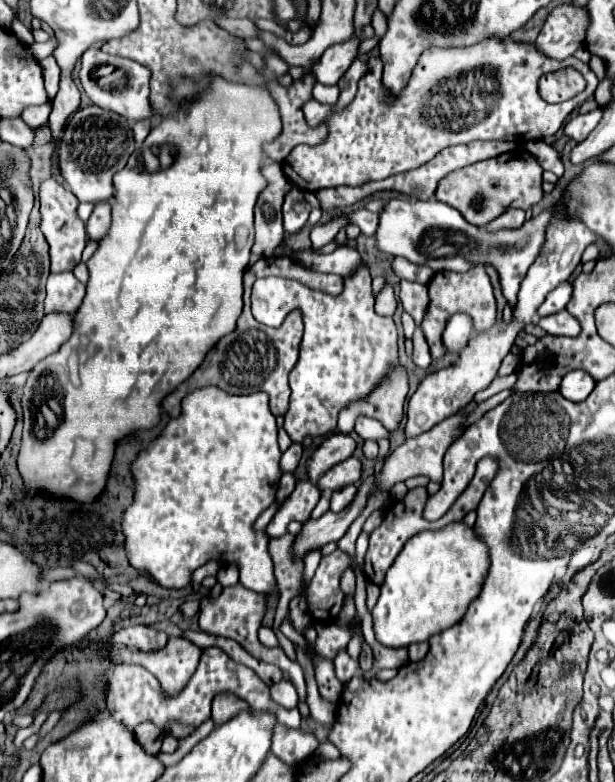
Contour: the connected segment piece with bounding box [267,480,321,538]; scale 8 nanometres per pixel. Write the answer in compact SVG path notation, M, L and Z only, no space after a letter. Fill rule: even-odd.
M307 480L299 482L293 490L293 494L281 504L281 508L277 510L277 514L273 516L273 520L267 526L267 534L273 538L279 538L287 532L287 524L291 520L297 522L307 522L311 516L311 510L315 508L315 504L319 502L319 488Z

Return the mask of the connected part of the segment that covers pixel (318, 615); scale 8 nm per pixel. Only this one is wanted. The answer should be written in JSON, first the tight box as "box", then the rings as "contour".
{"box":[307,550,351,622],"contour":[[[335,550],[329,556],[321,558],[321,564],[307,588],[309,612],[319,622],[337,620],[345,594],[339,588],[341,574],[351,566],[351,556],[343,550]]]}

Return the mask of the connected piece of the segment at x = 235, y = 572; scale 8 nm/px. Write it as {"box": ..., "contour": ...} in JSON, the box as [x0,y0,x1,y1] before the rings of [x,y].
{"box":[217,564,239,586],"contour":[[[227,564],[225,568],[221,568],[219,574],[217,574],[217,580],[219,580],[221,586],[237,584],[239,582],[239,568],[237,568],[237,564]]]}

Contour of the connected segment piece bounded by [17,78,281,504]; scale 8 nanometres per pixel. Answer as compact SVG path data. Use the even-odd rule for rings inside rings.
M215 78L209 86L209 90L205 94L201 94L193 104L189 106L181 106L181 110L177 114L169 114L165 116L159 124L155 124L155 128L151 130L151 134L145 138L143 148L161 148L161 146L171 146L173 148L173 164L169 168L159 168L157 172L147 172L141 164L141 152L135 152L127 166L117 172L117 176L113 178L113 186L115 186L115 204L113 204L113 220L111 220L111 228L109 228L109 236L105 236L105 240L99 240L99 248L95 250L95 254L91 256L91 260L87 262L89 266L89 284L87 284L87 294L83 304L79 306L79 310L73 314L73 336L63 344L63 348L57 354L47 356L45 360L41 360L31 372L29 378L23 386L23 396L21 396L21 406L23 406L23 438L21 438L21 450L17 456L17 470L23 478L25 490L23 490L23 498L31 498L33 492L53 492L53 496L57 496L57 500L77 500L77 502L85 502L89 504L89 500L95 500L95 496L101 496L101 488L105 488L105 480L109 478L111 472L111 462L115 458L115 448L117 442L131 436L133 432L139 430L151 430L159 424L161 420L161 400L171 394L181 382L185 382L205 360L205 352L209 352L209 348L213 348L213 344L217 344L217 340L221 340L221 336L227 336L227 332L233 332L237 316L241 316L243 310L243 272L249 264L249 256L251 256L251 246L253 246L253 238L255 238L255 230L253 230L253 208L255 208L255 200L259 196L259 192L265 188L265 178L261 176L261 158L263 158L263 144L273 140L277 134L281 132L281 118L279 118L279 110L277 104L273 102L273 98L269 96L267 88L255 88L255 86L247 86L247 84L233 84L227 82L223 78ZM71 346L77 348L79 352L79 376L81 376L81 386L73 386L69 380L69 372L67 372L67 356L71 352ZM41 376L55 376L55 380L61 386L63 392L63 422L55 428L55 432L45 438L39 440L35 436L35 416L33 416L33 408L31 408L31 398L33 398L33 388L35 384L39 384Z

